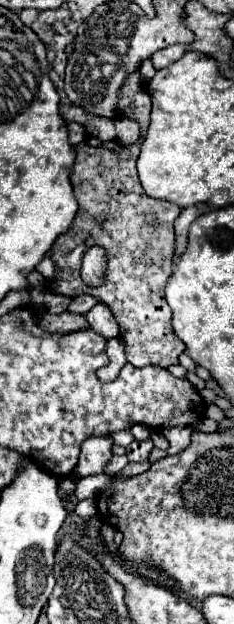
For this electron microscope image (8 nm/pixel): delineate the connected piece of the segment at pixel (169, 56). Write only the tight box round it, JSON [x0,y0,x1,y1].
[152,43,186,69]

